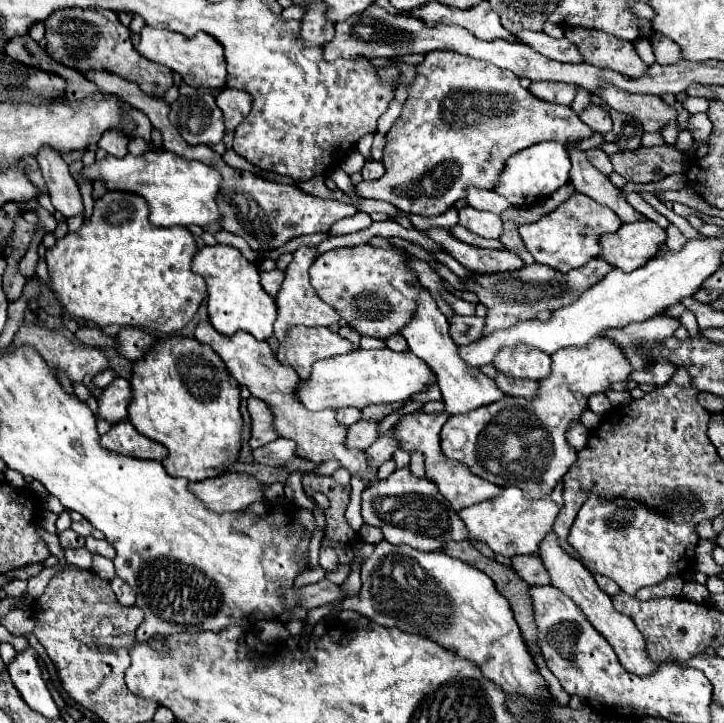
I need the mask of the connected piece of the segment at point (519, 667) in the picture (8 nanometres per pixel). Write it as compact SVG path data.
M382 540L362 564L360 594L346 598L338 608L356 610L388 628L428 636L456 656L476 662L484 678L492 680L506 694L512 692L542 700L552 698L548 682L540 676L522 640L508 600L498 594L484 572L444 552L420 552Z

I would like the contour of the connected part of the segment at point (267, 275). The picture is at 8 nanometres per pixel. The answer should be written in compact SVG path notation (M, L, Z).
M282 270L260 272L260 284L262 284L262 288L264 288L272 298L276 298L282 282L284 282L284 272L282 272Z

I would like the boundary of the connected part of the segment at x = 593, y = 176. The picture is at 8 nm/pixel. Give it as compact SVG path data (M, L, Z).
M570 150L572 170L570 170L570 184L576 188L576 192L590 196L598 204L608 206L616 212L616 216L622 222L636 222L644 220L640 212L636 212L626 198L622 196L620 188L616 188L604 174L600 174L588 160L582 150Z

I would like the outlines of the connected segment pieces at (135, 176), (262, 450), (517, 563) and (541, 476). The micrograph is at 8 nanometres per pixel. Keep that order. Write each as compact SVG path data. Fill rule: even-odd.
M144 152L142 156L126 154L124 158L106 156L104 160L96 160L90 166L82 168L82 178L88 182L102 180L106 190L118 192L132 192L142 196L150 208L150 224L170 228L170 226L206 226L210 222L220 220L218 206L214 202L216 192L220 188L220 174L218 170L202 164L202 162L188 162L172 152Z
M278 438L252 452L254 462L274 466L274 468L282 468L282 464L294 454L296 454L296 444L292 444L292 440L286 440L286 438Z
M528 554L528 556L516 556L512 558L512 568L518 572L518 576L528 582L528 584L550 584L548 572L540 560L538 554Z
M596 338L596 340L592 340L592 344L588 344L588 348L562 348L560 352L554 354L550 376L544 380L538 380L540 396L536 396L536 400L504 396L504 400L498 400L496 406L484 406L484 408L466 412L466 414L450 416L440 432L442 454L446 458L462 462L476 476L480 476L488 482L494 482L496 486L502 486L502 488L506 488L508 484L512 484L516 488L520 486L520 490L524 494L528 494L530 498L548 496L554 490L554 486L558 484L558 480L576 462L576 450L568 444L566 432L586 410L586 400L592 394L606 392L608 386L614 382L628 380L630 372L632 372L630 362L624 358L622 350L612 340ZM508 458L518 460L518 466L504 466L504 462L510 462Z

